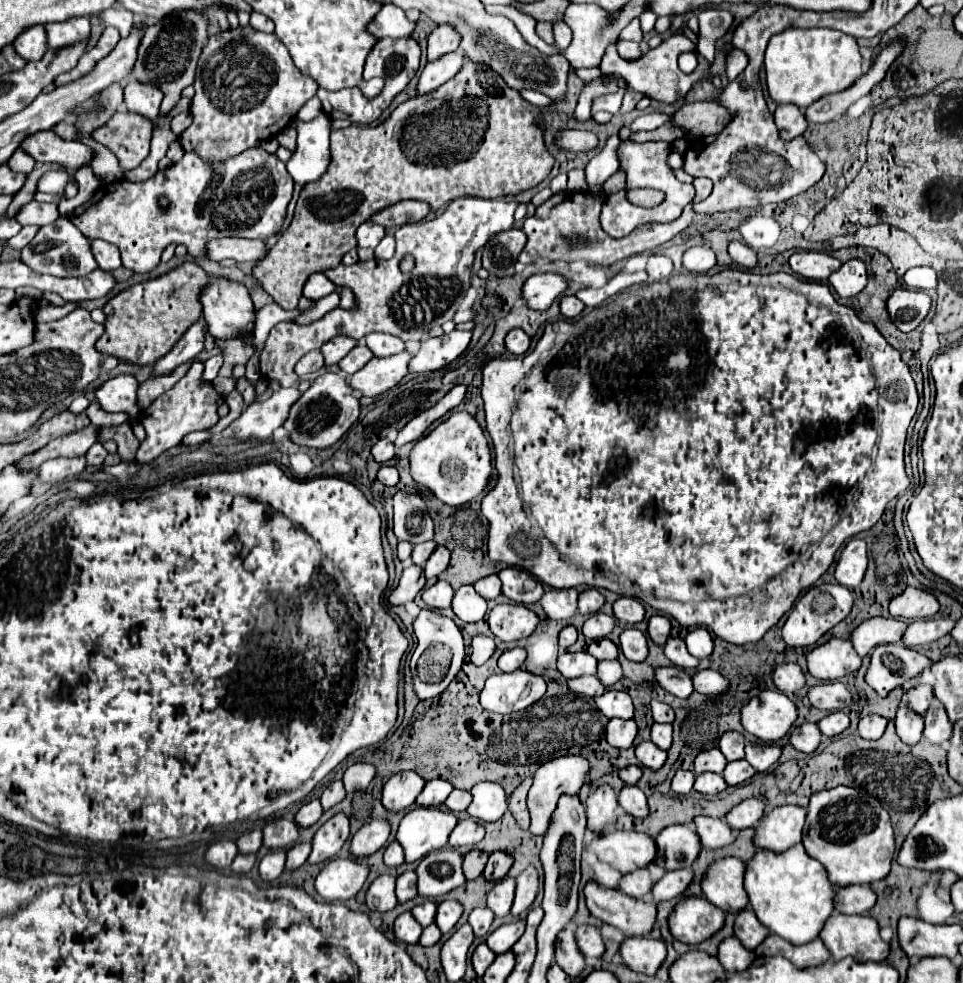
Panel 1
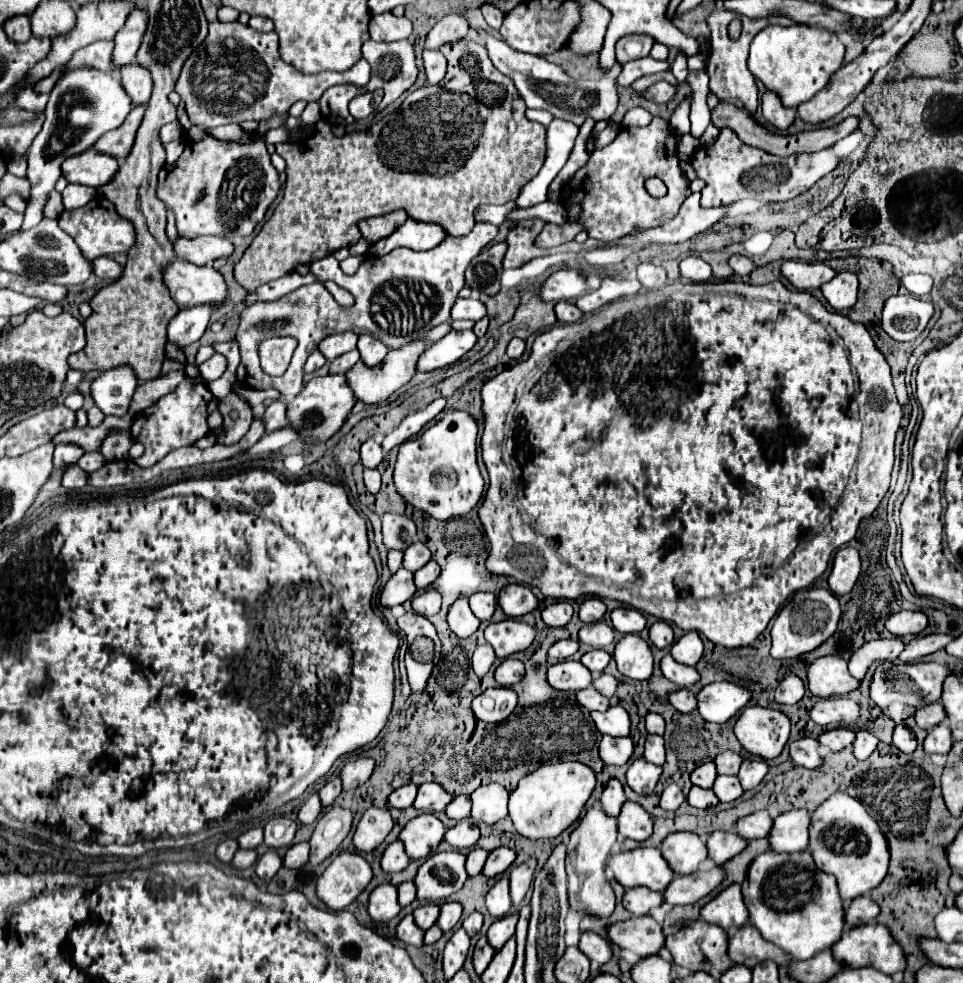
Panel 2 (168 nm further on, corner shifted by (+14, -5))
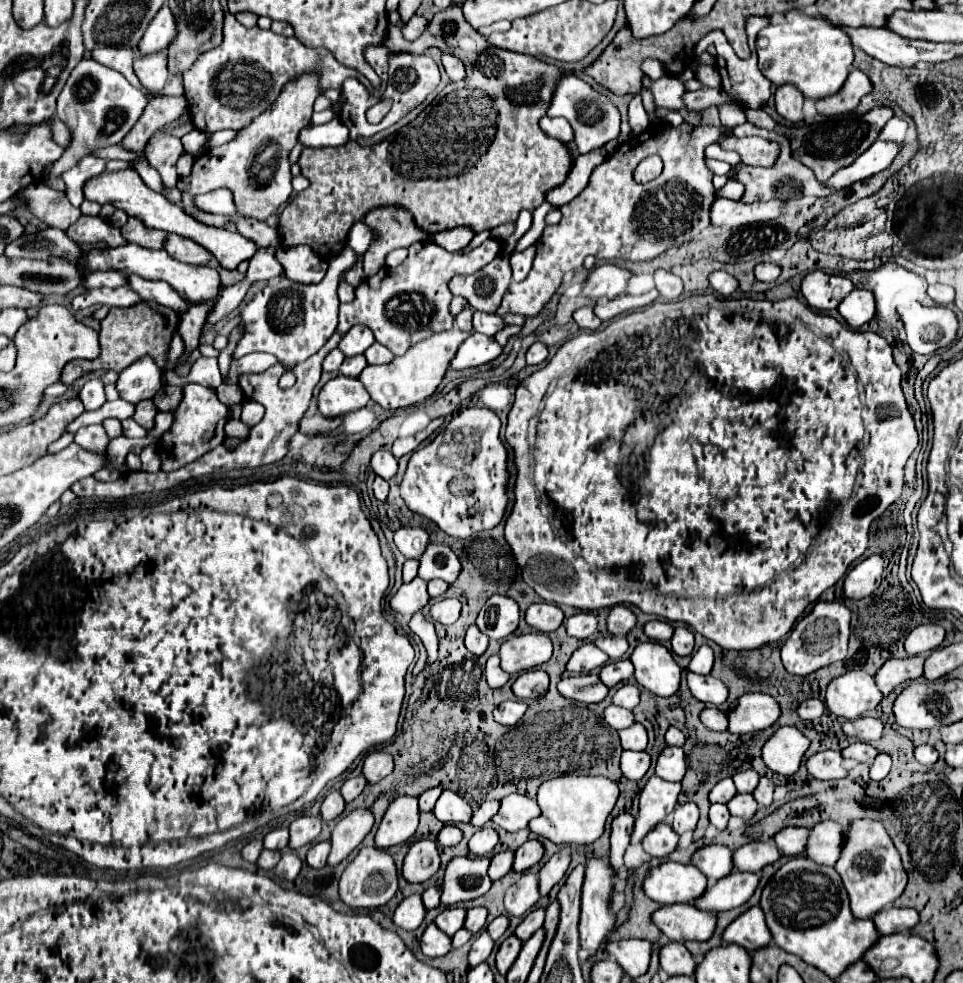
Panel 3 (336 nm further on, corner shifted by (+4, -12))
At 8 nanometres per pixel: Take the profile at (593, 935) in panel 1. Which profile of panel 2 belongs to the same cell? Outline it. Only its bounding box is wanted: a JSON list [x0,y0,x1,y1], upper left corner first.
[580,933,612,965]

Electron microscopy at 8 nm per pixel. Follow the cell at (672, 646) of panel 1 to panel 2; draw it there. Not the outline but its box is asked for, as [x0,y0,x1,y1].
[660,655,700,687]

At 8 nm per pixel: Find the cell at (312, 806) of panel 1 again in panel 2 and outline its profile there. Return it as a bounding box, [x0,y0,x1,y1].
[298,793,322,823]

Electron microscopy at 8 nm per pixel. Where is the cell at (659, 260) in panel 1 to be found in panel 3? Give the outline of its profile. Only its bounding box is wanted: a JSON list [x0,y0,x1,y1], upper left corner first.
[654,270,682,302]

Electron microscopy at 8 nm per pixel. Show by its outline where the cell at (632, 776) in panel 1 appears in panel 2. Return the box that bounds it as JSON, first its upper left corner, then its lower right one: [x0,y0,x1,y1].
[600,779,626,819]

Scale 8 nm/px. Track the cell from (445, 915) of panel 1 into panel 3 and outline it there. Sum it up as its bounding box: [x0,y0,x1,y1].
[464,908,488,934]

